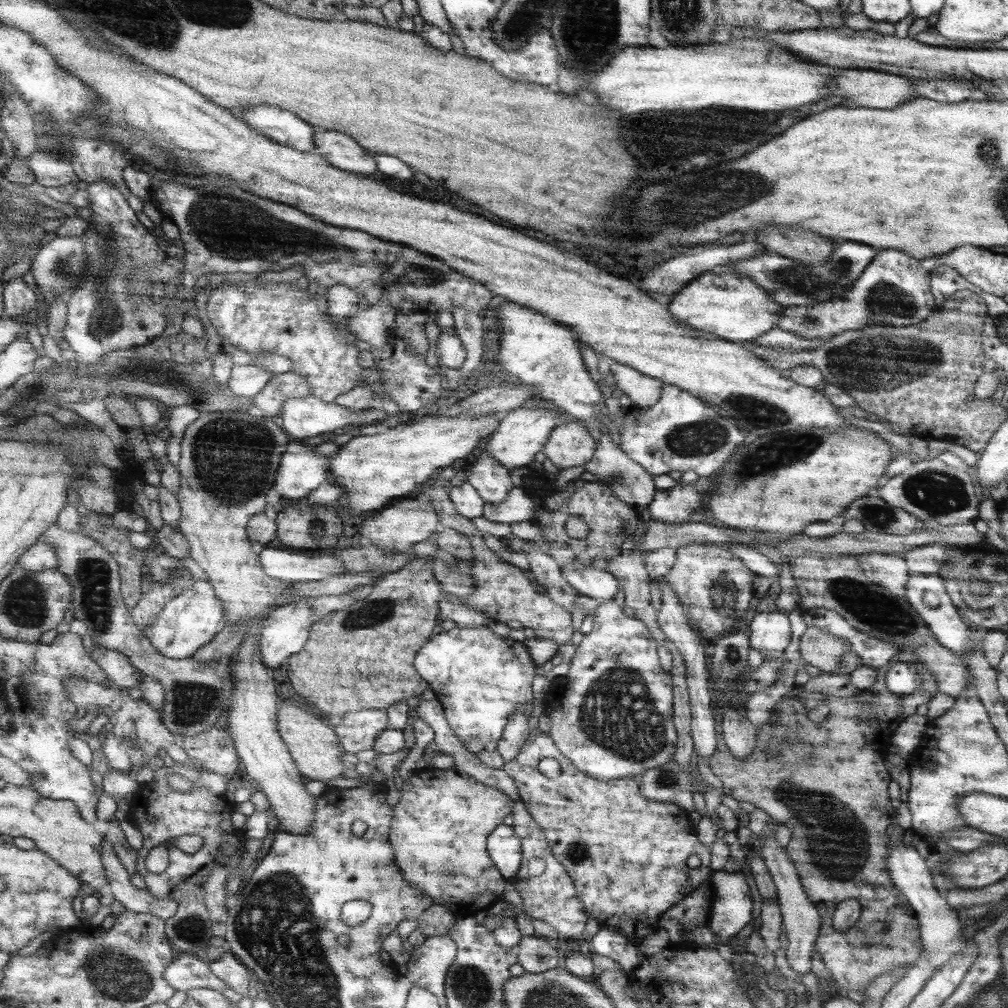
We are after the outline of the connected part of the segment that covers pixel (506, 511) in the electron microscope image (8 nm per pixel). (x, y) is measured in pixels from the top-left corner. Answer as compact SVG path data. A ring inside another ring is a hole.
M513 486L505 500L497 504L484 503L482 516L495 524L515 524L532 521L535 516L533 500L525 494L521 486Z

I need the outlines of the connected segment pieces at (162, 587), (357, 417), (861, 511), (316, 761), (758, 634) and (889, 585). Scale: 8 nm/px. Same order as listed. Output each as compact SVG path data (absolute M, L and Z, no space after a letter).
M146 581L146 589L137 606L133 608L132 618L137 626L145 632L149 629L157 616L164 610L167 602L181 595L181 592L175 592L169 584L159 584L159 582Z
M305 396L304 398L291 398L287 400L282 407L282 427L285 432L289 432L295 438L311 438L311 436L319 436L325 432L333 432L337 428L343 428L347 424L359 424L361 420L365 424L383 425L385 411L377 407L371 411L351 412L347 408L341 407L336 402L320 400L315 396Z
M879 497L857 498L849 510L841 514L841 520L857 519L865 531L903 535L923 528L923 522L908 512L885 504Z
M289 701L280 704L279 728L281 737L288 744L289 751L293 755L293 760L297 763L299 771L304 777L310 780L320 780L323 783L335 778L350 775L345 763L343 763L344 749L341 748L341 741L336 730L331 730L323 722L323 718L315 718L315 715L305 712L299 706L291 706Z
M779 610L754 615L746 632L749 646L767 660L782 654L791 636L788 616Z
M879 553L855 554L853 557L869 582L893 595L903 595L908 574L904 558Z

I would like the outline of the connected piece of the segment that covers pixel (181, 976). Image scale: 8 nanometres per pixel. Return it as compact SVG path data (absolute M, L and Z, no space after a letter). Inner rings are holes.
M179 953L167 967L165 980L177 991L188 992L195 988L209 988L223 993L231 1004L239 1004L243 994L235 992L225 980L213 974L210 963L205 958Z

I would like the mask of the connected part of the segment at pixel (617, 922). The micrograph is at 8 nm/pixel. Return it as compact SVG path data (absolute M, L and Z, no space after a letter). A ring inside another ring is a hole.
M536 729L529 730L517 755L513 760L504 762L501 770L515 784L515 790L519 794L518 801L526 806L532 820L542 831L549 851L567 872L586 918L593 918L600 927L623 934L633 944L655 932L659 916L713 874L709 850L707 845L701 844L697 839L689 812L675 804L646 800L639 792L637 776L611 781L595 780L575 769L559 753L549 735ZM541 758L557 760L559 778L545 778L537 770ZM691 854L701 861L698 871L691 872L686 866L685 860Z

